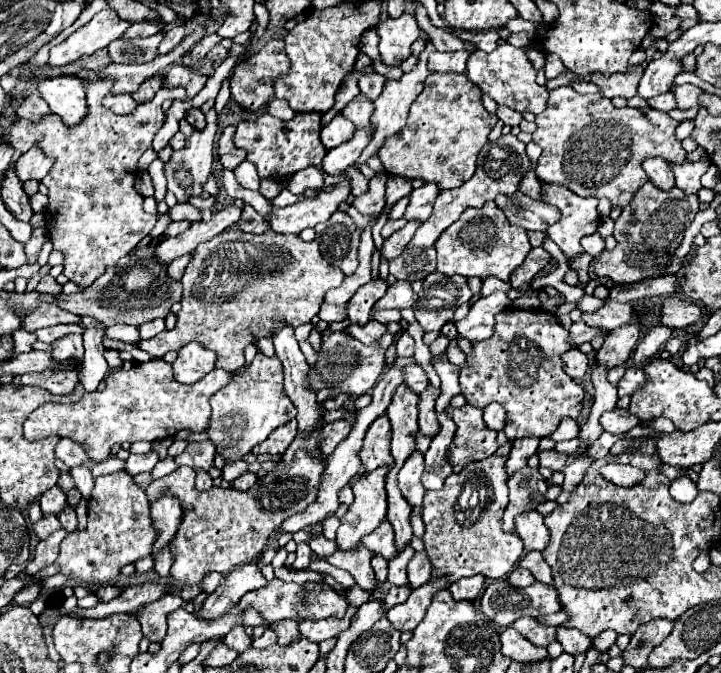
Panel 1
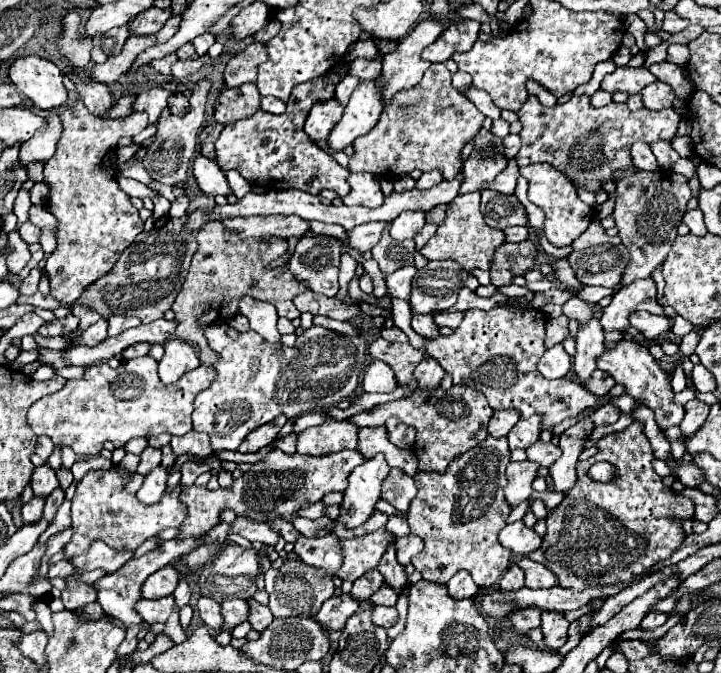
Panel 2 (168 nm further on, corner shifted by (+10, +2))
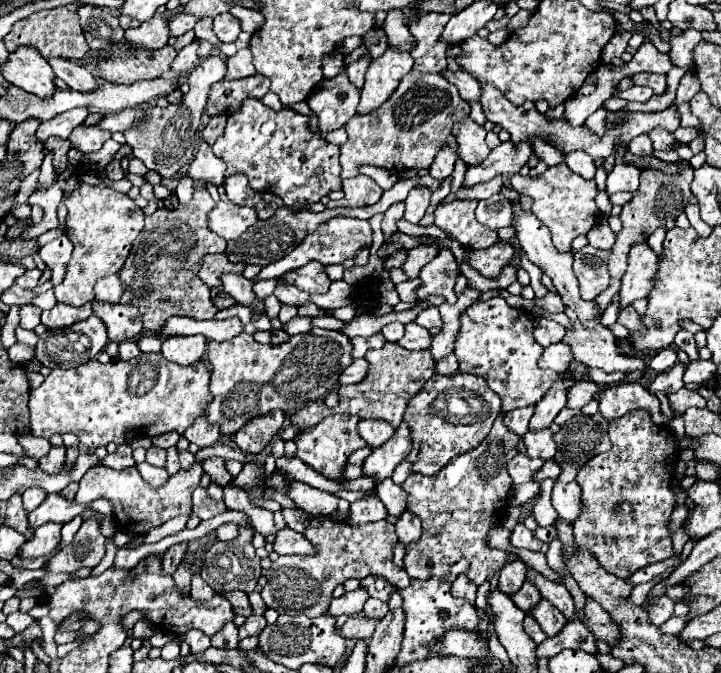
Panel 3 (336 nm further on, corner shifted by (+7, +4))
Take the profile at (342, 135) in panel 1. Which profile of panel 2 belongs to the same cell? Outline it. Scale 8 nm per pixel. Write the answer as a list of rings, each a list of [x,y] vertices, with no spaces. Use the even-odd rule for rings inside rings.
[[[329,99],[329,101],[319,101],[311,107],[307,121],[305,121],[305,133],[313,139],[327,139],[329,131],[333,129],[333,125],[337,125],[337,121],[343,115],[343,107],[337,99]]]

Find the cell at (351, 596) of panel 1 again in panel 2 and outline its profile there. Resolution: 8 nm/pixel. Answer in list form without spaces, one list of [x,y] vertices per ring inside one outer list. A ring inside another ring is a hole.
[[[375,569],[373,573],[365,573],[365,577],[359,577],[359,579],[353,583],[351,595],[353,595],[357,601],[367,601],[381,585],[383,585],[383,577],[381,577],[381,573]]]

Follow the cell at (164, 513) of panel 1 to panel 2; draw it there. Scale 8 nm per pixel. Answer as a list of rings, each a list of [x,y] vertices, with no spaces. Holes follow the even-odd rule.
[[[155,467],[151,469],[145,477],[143,477],[143,485],[137,491],[137,499],[141,503],[157,503],[167,487],[167,479],[169,479],[169,471],[165,467]]]

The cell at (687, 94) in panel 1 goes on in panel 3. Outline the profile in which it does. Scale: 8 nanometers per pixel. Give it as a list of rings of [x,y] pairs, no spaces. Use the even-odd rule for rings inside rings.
[[[634,85],[634,87],[630,87],[628,91],[620,91],[620,93],[618,93],[618,97],[622,97],[622,99],[638,101],[638,103],[646,103],[652,95],[654,95],[652,89],[648,89],[648,87],[640,87],[640,85]]]

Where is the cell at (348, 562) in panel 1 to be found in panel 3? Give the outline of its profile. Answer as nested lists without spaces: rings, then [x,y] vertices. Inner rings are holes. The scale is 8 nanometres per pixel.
[[[282,529],[276,535],[274,551],[278,555],[314,555],[316,547],[308,543],[308,539],[304,539],[302,533],[292,531],[292,529]]]

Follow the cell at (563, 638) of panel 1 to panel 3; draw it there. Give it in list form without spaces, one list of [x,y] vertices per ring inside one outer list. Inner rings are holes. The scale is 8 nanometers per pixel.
[[[542,599],[536,607],[532,607],[530,615],[542,625],[542,629],[544,629],[544,633],[548,637],[558,635],[564,629],[564,625],[568,623],[566,617],[564,617],[564,613],[558,611],[556,607],[552,607],[552,603],[548,603],[546,599]]]

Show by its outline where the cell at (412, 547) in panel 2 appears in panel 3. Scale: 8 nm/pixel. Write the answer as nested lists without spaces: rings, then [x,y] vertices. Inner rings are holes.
[[[404,511],[402,517],[396,521],[396,535],[402,545],[416,543],[422,537],[422,525],[420,519],[414,517],[410,511]]]

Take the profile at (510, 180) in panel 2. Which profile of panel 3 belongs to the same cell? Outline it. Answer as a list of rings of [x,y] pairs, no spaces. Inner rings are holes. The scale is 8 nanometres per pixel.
[[[496,177],[496,179],[490,179],[486,183],[480,183],[480,185],[474,185],[472,189],[460,189],[456,193],[456,197],[460,199],[488,199],[492,197],[494,193],[500,193],[500,187],[504,187],[504,177]]]

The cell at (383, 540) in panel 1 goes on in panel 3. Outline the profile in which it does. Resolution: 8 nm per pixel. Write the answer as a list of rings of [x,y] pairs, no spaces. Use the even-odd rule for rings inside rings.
[[[366,497],[366,499],[360,499],[350,505],[346,523],[352,527],[358,527],[358,525],[364,525],[370,521],[380,521],[386,517],[388,517],[388,513],[386,513],[384,503],[380,503],[380,499],[376,499],[376,497]]]

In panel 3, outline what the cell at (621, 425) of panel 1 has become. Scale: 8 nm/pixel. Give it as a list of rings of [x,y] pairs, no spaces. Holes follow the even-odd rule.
[[[618,383],[610,385],[600,393],[600,413],[612,421],[622,417],[628,411],[634,409],[646,409],[652,415],[652,421],[658,425],[668,425],[670,419],[666,419],[660,413],[660,403],[658,397],[652,395],[646,387],[640,383]]]

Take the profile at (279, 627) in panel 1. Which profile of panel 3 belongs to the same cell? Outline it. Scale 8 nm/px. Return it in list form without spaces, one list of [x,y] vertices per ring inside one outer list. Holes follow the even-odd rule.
[[[230,591],[230,593],[222,593],[222,595],[228,597],[228,601],[232,603],[234,611],[236,611],[238,615],[244,615],[244,617],[254,615],[252,605],[250,605],[250,601],[248,601],[248,595],[246,595],[244,591]]]

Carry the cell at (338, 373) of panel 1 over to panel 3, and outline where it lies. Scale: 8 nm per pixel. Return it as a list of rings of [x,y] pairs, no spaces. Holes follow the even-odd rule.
[[[318,327],[310,329],[308,333],[290,337],[290,341],[286,341],[286,343],[282,343],[282,345],[262,345],[262,343],[258,343],[258,341],[256,341],[252,335],[248,335],[248,333],[240,333],[240,335],[236,335],[234,339],[228,339],[228,341],[222,341],[222,343],[218,343],[218,341],[212,339],[212,341],[208,341],[208,361],[210,361],[210,369],[212,369],[210,393],[212,393],[214,397],[212,397],[212,403],[206,407],[204,415],[208,415],[208,421],[210,421],[210,423],[216,423],[216,425],[220,427],[220,433],[222,433],[224,437],[232,437],[232,435],[236,435],[236,431],[240,431],[250,419],[254,419],[254,417],[258,417],[258,415],[266,415],[266,413],[270,413],[270,411],[274,411],[274,409],[282,409],[284,413],[292,413],[292,411],[298,411],[300,407],[308,407],[308,403],[324,403],[326,395],[328,395],[330,391],[334,391],[334,389],[340,387],[340,383],[336,383],[336,379],[340,377],[340,371],[344,371],[344,367],[348,367],[348,365],[352,363],[352,355],[350,355],[350,353],[352,353],[352,341],[350,341],[348,335],[344,335],[344,333],[340,333],[340,331],[318,329]],[[328,357],[330,357],[330,373],[324,373],[324,359],[328,359]]]

